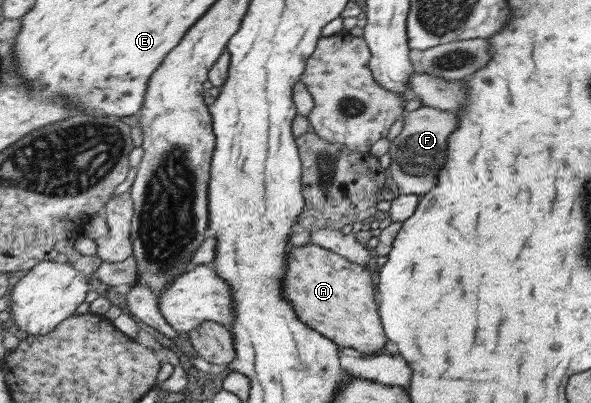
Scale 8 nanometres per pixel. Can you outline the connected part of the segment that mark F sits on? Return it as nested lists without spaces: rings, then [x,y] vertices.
[[[422,105],[412,112],[407,112],[403,123],[403,130],[388,152],[391,157],[391,178],[397,184],[400,194],[423,196],[439,185],[438,177],[448,159],[450,135],[460,129],[460,119],[456,114],[450,113],[450,110]]]

